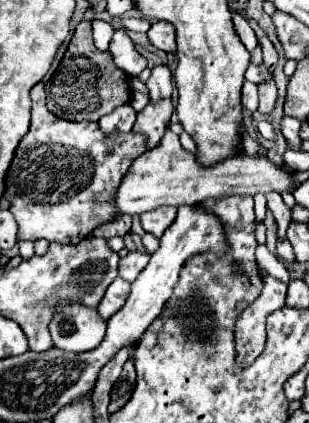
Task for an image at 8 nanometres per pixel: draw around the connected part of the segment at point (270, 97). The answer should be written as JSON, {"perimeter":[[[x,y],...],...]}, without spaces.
{"perimeter":[[[274,81],[258,85],[258,91],[260,91],[260,107],[258,107],[258,111],[264,113],[264,115],[272,113],[274,105],[276,105],[276,95],[278,95]]]}

